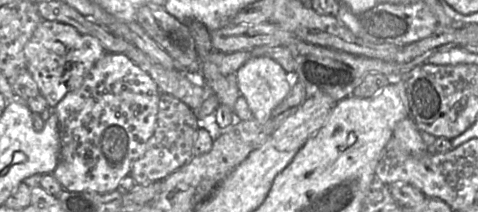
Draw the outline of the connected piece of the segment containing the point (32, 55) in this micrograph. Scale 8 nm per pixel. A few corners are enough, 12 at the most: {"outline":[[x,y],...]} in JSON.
{"outline":[[42,20],[24,47],[26,69],[50,108],[78,89],[107,51]]}

